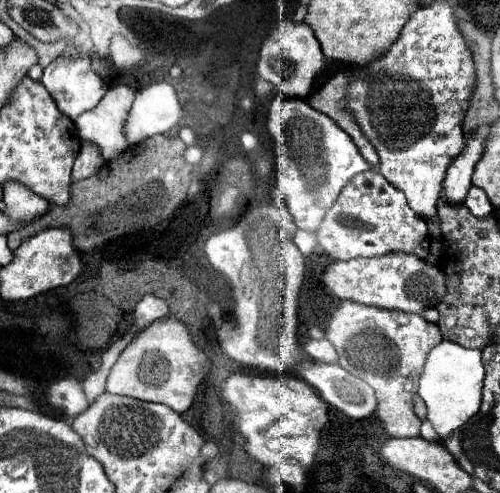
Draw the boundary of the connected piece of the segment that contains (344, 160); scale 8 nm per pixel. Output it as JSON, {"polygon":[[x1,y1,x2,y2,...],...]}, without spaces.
{"polygon":[[275,97,267,127,277,141,277,191,283,195,295,225,303,231,317,231,341,189,355,175,371,171,373,165,367,165,353,139,333,119,309,107,305,99]]}

